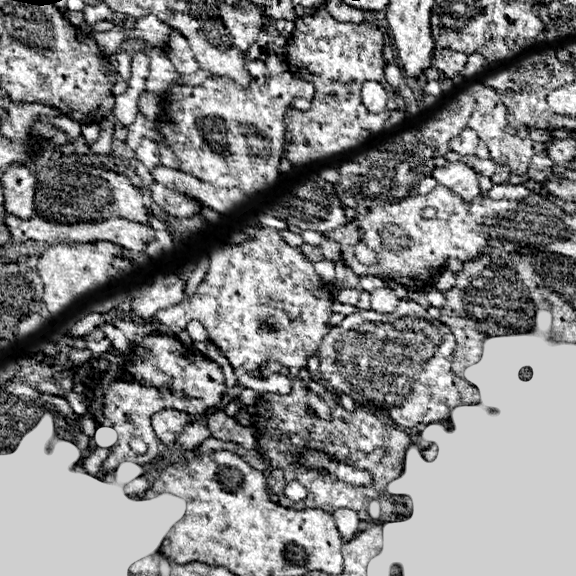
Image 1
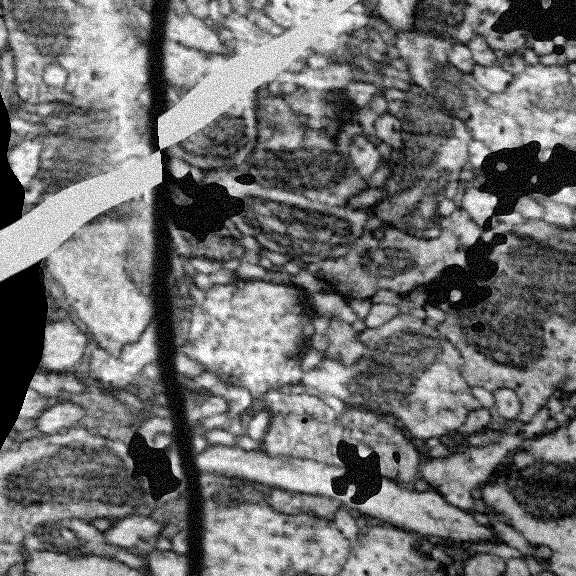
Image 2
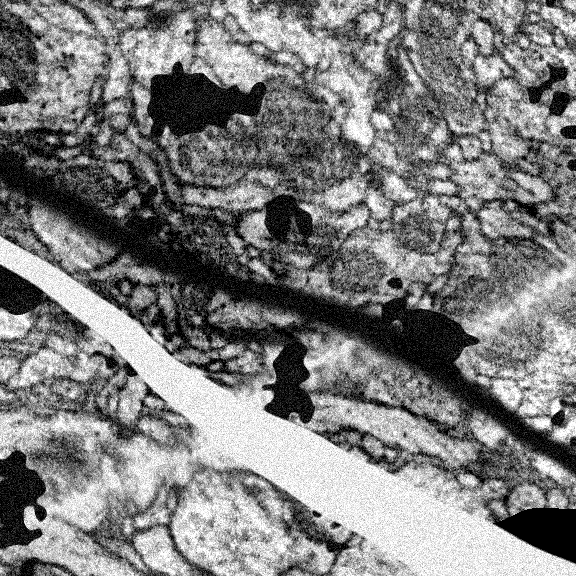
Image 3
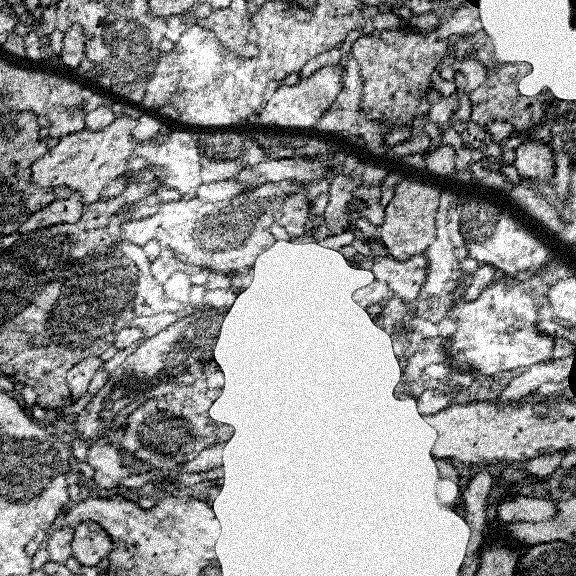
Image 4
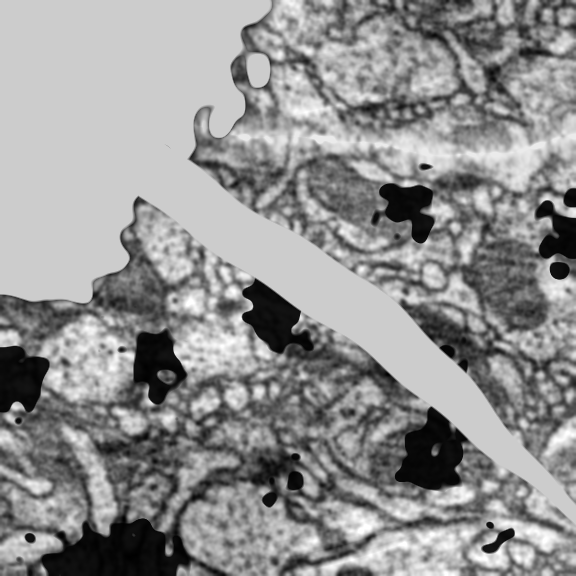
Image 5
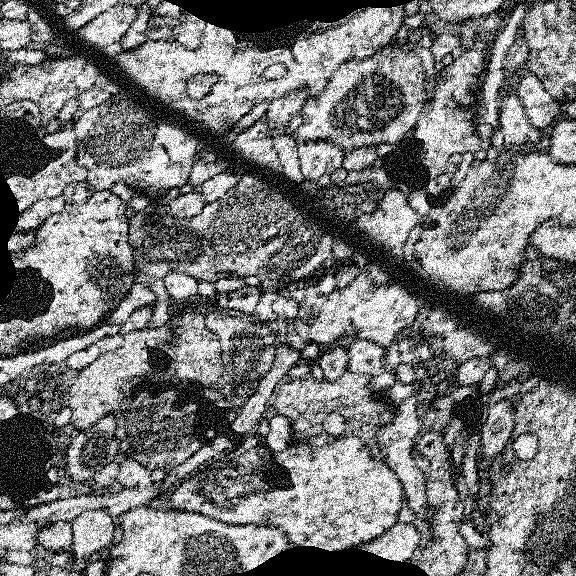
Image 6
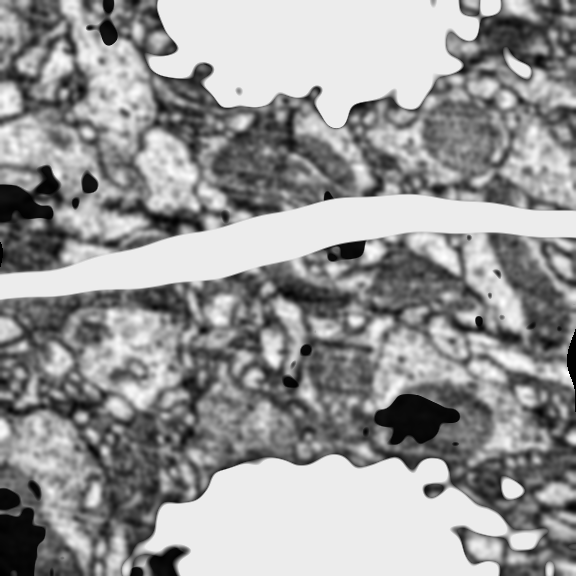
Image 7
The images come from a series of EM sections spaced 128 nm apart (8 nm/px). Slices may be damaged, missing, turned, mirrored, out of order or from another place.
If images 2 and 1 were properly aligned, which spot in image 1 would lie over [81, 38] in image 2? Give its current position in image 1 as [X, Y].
[68, 50]

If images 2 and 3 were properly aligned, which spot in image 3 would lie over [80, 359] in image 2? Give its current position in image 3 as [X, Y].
[35, 320]

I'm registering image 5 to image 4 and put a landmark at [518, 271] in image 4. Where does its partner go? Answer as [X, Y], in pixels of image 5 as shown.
[59, 315]

